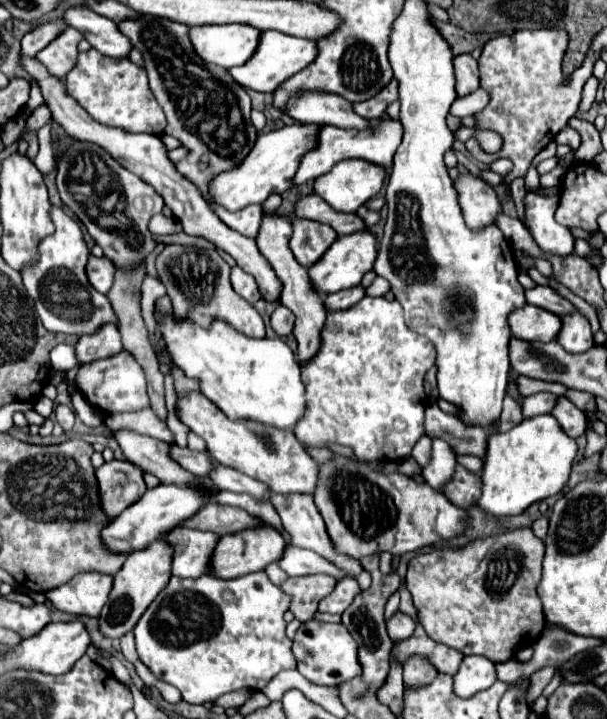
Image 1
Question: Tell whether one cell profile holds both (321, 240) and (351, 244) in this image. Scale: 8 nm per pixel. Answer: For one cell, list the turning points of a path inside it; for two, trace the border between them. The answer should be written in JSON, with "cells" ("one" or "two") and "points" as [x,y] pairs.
{"cells":"two","points":[[308,269],[312,267],[314,263],[317,263],[322,258],[322,255],[326,253],[326,251],[332,246],[332,243],[336,240],[337,235]]}

